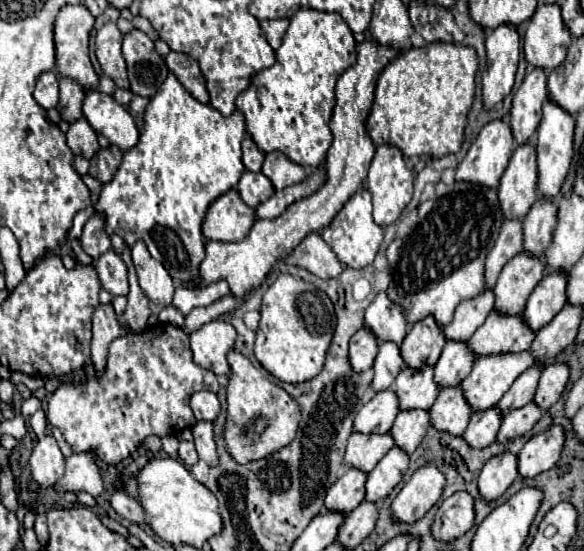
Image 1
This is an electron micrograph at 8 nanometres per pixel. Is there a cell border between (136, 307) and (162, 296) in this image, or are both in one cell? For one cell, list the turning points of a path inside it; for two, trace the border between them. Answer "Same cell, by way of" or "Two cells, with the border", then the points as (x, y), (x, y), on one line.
Two cells, with the border (130, 247), (139, 286), (143, 289), (145, 296), (147, 296), (154, 307)

